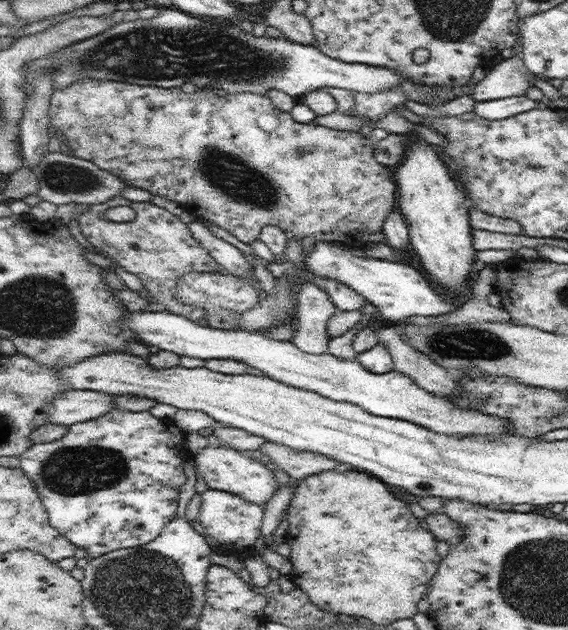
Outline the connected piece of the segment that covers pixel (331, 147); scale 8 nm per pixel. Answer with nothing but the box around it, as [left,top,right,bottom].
[50,79,396,247]

